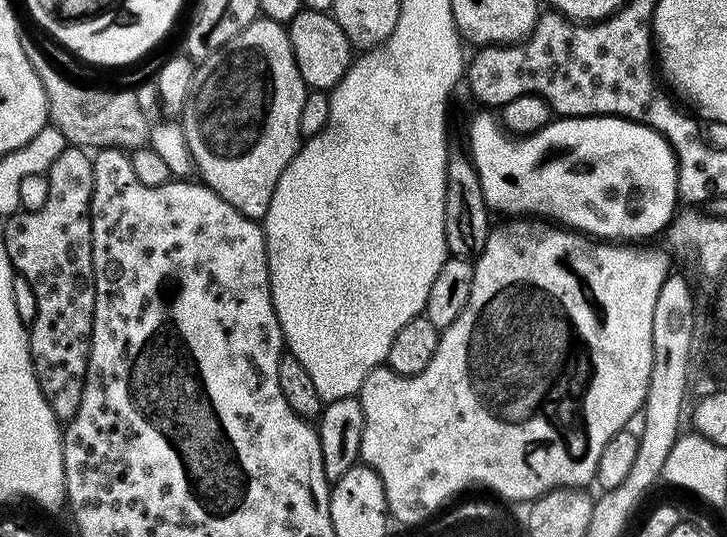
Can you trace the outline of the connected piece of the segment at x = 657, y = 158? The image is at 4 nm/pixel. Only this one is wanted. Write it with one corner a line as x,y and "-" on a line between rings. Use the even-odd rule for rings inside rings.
480,111
484,112
476,112
468,120
468,148
466,147
466,152
472,165
476,167
476,173
482,182
482,194
493,213
505,212
503,215
508,218
543,218
545,221
555,222
569,230
583,232
589,237
599,238
604,242
644,242
640,240
646,239
647,236
656,236
659,232
661,235
671,224
673,216
678,211
676,154
666,142
666,138
655,132
654,129
647,128
635,120
624,120
620,116
573,116
571,118
553,119
544,128
540,128
536,132
510,138
503,123
497,117
495,120
492,117
495,115
491,111

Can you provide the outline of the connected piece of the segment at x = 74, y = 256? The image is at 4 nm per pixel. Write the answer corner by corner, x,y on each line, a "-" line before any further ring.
67,146
54,160
53,164
49,166
46,175
50,186
50,194
46,198
45,205
33,212
23,210
13,212
3,221
5,223
2,224
2,229
5,232
6,251
10,262
15,268
15,275
26,278
26,282
30,282
30,290
34,290
34,298
38,302
36,317
32,325
30,325
28,334
29,350
32,355
32,365
38,378
38,386
42,390
50,410
54,410
57,420
67,422
74,418
74,414
78,414
78,402
82,402
82,388
86,378
86,370
88,369
88,351
92,345
92,315
94,314
94,294
96,293
96,287
94,286
94,258
92,257
92,195
94,194
92,156
83,148

